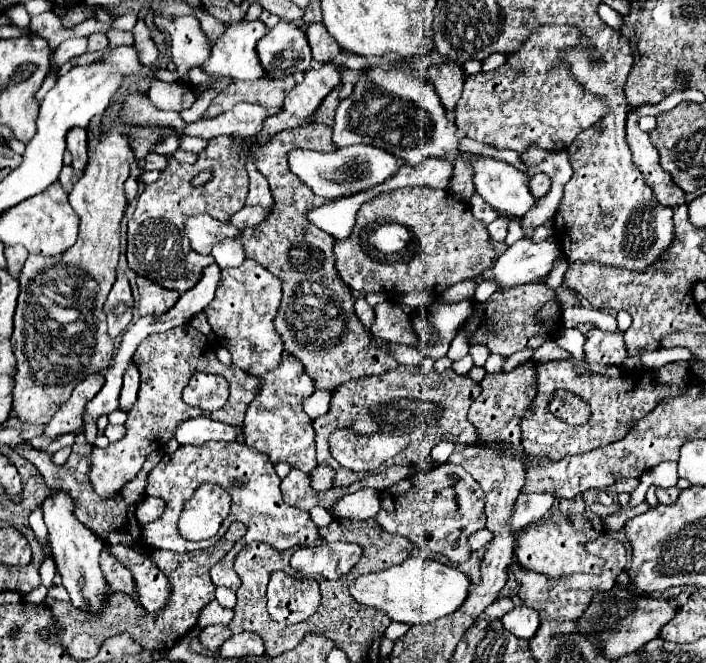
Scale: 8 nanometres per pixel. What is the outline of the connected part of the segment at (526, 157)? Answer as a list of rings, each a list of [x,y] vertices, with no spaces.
[[[532,147],[532,149],[526,149],[520,157],[522,157],[524,165],[538,165],[540,161],[544,161],[544,157],[548,157],[548,151],[544,151],[540,147]]]

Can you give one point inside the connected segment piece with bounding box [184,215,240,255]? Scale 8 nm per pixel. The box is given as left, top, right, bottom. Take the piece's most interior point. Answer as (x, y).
(204, 231)

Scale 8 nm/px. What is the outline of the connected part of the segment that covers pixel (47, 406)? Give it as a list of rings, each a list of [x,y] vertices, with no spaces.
[[[146,91],[128,93],[112,123],[112,133],[100,137],[90,151],[82,177],[70,191],[70,205],[80,215],[78,241],[52,259],[40,255],[26,259],[20,273],[20,297],[12,333],[12,347],[18,359],[12,415],[20,421],[48,423],[60,405],[64,405],[64,399],[72,395],[78,381],[86,375],[102,373],[112,363],[114,343],[106,333],[106,313],[102,307],[116,279],[120,221],[128,205],[124,183],[136,165],[132,137],[124,131],[132,127],[166,127],[184,135],[186,123],[176,111],[156,109]]]

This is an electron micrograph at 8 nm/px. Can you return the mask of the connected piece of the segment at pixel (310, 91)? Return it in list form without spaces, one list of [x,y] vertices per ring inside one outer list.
[[[322,63],[320,69],[304,73],[304,81],[296,85],[284,99],[284,107],[278,115],[266,119],[264,129],[256,135],[258,143],[268,141],[270,135],[304,125],[312,119],[320,101],[340,83],[340,69],[334,63]]]

